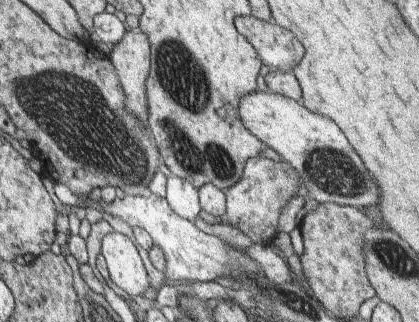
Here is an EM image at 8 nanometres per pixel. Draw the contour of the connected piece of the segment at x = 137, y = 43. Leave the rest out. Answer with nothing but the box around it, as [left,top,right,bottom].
[109,29,151,122]

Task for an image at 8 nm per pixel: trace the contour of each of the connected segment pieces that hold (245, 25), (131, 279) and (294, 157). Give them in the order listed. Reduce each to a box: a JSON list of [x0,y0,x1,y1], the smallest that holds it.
[[234,14,304,73],[101,231,152,297],[240,90,378,210]]

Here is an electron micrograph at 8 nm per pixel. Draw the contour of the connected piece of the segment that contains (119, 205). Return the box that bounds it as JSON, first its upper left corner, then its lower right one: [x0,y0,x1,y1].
[98,193,263,285]

